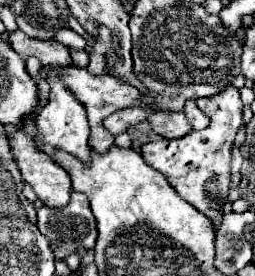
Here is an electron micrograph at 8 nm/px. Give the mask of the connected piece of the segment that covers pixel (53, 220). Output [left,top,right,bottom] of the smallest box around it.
[37,191,97,249]

